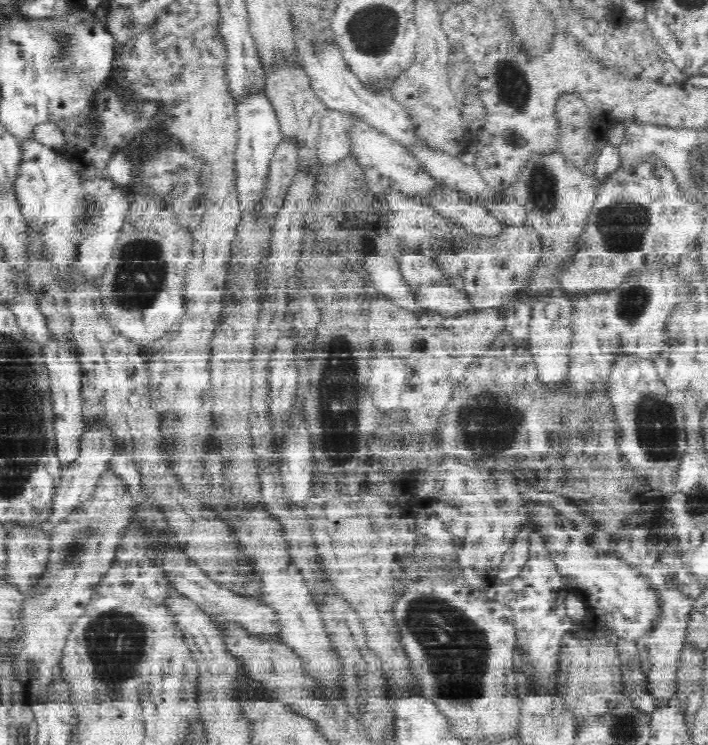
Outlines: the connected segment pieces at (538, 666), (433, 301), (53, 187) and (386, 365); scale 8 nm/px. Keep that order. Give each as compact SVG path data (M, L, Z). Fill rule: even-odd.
M534 534L534 550L530 550L530 558L524 564L524 568L518 572L518 576L514 576L510 582L506 584L494 584L486 590L484 598L486 600L494 600L500 602L507 608L512 610L512 618L514 621L515 638L516 641L516 670L521 675L521 692L540 693L544 692L558 694L552 692L556 690L556 676L560 672L560 652L562 652L562 636L572 635L572 628L574 621L568 616L567 610L564 610L564 600L570 592L566 592L564 584L562 584L562 576L556 570L554 562L552 562L552 554L546 548L546 538L540 534Z
M438 282L438 284L428 284L428 286L414 286L410 290L412 290L414 300L420 308L436 310L442 316L444 314L448 314L448 316L462 314L462 312L472 308L468 298L448 284Z
M34 136L20 138L18 144L20 145L20 155L22 155L22 158L20 158L18 166L16 166L16 178L14 178L13 185L17 193L18 203L20 204L20 210L23 217L27 222L33 222L33 224L45 226L45 239L47 248L49 249L49 256L51 256L51 260L53 260L55 264L58 264L57 267L59 275L62 276L62 279L63 273L66 272L67 261L70 260L70 254L74 253L75 249L77 249L78 264L82 264L81 271L86 272L86 276L98 276L98 278L100 278L100 274L104 272L104 266L112 260L114 248L116 248L118 238L120 238L120 233L126 224L126 219L133 203L132 200L128 199L127 196L125 196L125 192L123 192L116 183L112 182L112 180L108 178L98 179L96 182L84 183L83 185L80 185L80 183L78 183L78 175L71 170L70 161L66 161L66 159L60 157L54 149L49 148L46 144L42 144L42 142L39 142Z
M390 354L376 356L376 366L370 378L370 396L377 410L394 412L398 406L402 386L406 380L406 370L402 358Z

